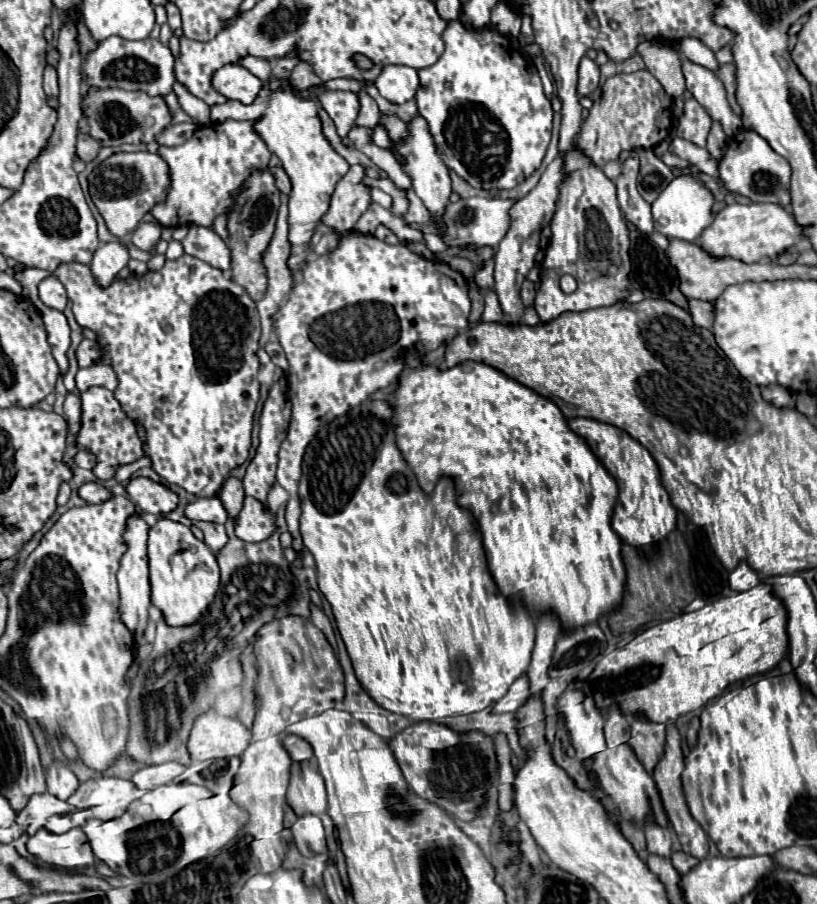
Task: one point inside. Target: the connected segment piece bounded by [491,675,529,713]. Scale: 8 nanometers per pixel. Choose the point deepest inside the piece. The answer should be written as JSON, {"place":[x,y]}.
{"place":[518,692]}

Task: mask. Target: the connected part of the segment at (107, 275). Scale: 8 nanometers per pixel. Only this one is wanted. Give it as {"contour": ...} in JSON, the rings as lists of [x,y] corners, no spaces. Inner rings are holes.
{"contour":[[[119,241],[103,243],[93,253],[91,271],[97,279],[97,283],[107,287],[117,277],[117,273],[127,265],[127,261],[129,261],[129,251],[123,243],[119,243]]]}

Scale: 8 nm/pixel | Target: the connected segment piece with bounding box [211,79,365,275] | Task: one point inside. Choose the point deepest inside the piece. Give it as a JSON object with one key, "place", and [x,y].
{"place":[289,124]}

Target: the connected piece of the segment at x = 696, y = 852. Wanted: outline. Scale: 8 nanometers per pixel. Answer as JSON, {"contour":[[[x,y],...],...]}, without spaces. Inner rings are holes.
{"contour":[[[675,735],[675,739],[667,739],[665,743],[665,755],[663,755],[663,761],[659,761],[659,765],[655,767],[655,773],[653,773],[653,779],[657,783],[657,789],[659,789],[659,795],[661,795],[661,801],[663,801],[663,807],[667,811],[667,817],[683,845],[683,851],[697,857],[697,859],[705,859],[709,855],[709,845],[707,845],[707,833],[703,831],[703,827],[693,819],[691,811],[689,811],[689,805],[685,801],[685,795],[683,795],[683,787],[681,787],[681,773],[685,769],[685,763],[683,763],[683,753],[681,753],[681,745],[679,745],[679,735]]]}

